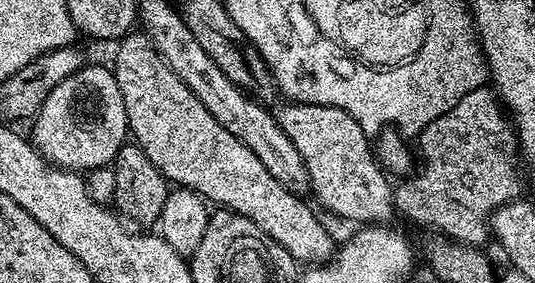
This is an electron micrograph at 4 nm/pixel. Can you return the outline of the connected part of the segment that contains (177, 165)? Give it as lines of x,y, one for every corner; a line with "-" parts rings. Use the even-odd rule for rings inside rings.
131,31
117,42
112,70
124,97
129,136
166,177
167,182
196,191
207,202
252,219
295,263
319,267
333,258
336,240
299,194
272,179
268,167
228,131
220,127
212,111
164,63
154,44
141,31

